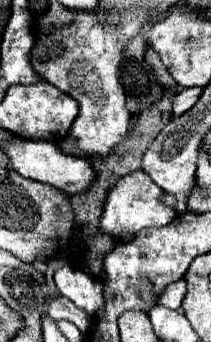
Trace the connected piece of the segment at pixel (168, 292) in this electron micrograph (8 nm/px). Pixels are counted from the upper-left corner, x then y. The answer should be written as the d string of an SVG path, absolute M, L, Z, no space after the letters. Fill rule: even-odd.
M178 280L178 282L170 284L170 286L162 292L162 296L160 296L158 302L160 302L162 306L170 308L170 310L178 310L180 304L182 304L184 294L186 294L186 282L184 282L184 280Z

